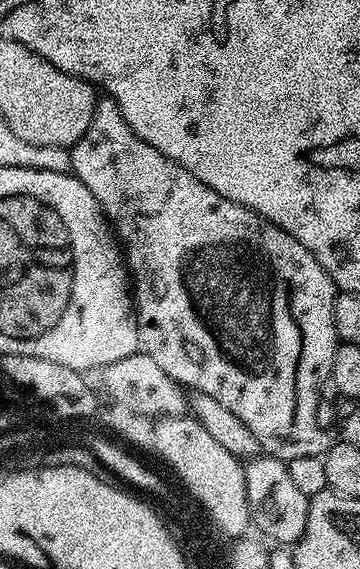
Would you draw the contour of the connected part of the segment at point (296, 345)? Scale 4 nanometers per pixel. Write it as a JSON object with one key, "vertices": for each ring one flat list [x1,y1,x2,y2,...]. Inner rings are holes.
{"vertices":[[104,94,97,99,96,109,94,110,94,118,90,122,90,126,86,130,86,134,82,134,82,138,78,138,78,142,72,145,72,171,71,175,82,182,82,186,86,186,86,190,90,190,90,194,94,194,94,198,100,203,100,209,104,215,108,217,115,235,118,237,119,243,122,245,123,251,126,253,126,263,130,269,131,279,134,281,134,311,136,313,136,329,138,330,138,338,140,339,139,351,150,354,150,358,154,358,154,362,158,362,158,366,162,366,162,370,166,370,166,374,170,374,170,378,174,378,185,389,191,390,193,393,201,392,210,395,217,402,222,402,226,409,230,410,254,434,260,443,261,449,267,455,273,456,276,460,285,462,294,458,310,458,311,456,323,457,328,450,330,443,329,429,318,426,318,422,308,422,308,412,298,410,298,400,302,404,302,376,314,376,316,374,316,362,320,358,330,358,330,354,336,353,337,339,334,330,334,302,338,295,336,284,330,278,330,274,326,274,324,267,318,262,318,258,314,258,314,254,310,250,306,250,306,246,302,246,302,242,298,242,290,234,286,234,278,226,274,226,270,221,261,219,256,213,251,212,246,206,238,206,238,202,230,202,230,198,222,198,222,194,218,194,210,186,206,186,198,178,194,178,194,174,190,174,180,164,176,164,170,158,166,158,166,154,162,154,158,150,154,150,154,146,150,146,146,142,142,142,142,138,138,138,138,134,134,134,134,130,130,130,127,116,122,115,118,110,118,102,114,102,111,94]]}

